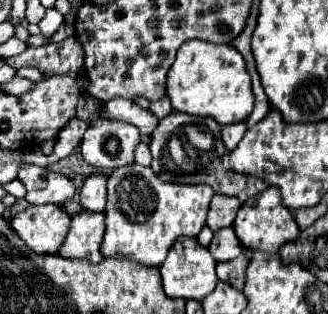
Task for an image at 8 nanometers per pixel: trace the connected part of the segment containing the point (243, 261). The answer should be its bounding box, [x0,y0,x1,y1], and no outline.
[216,252,250,290]

